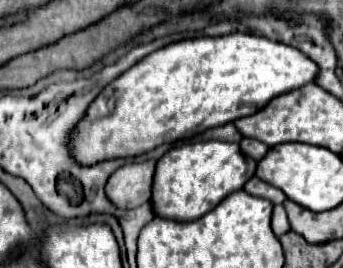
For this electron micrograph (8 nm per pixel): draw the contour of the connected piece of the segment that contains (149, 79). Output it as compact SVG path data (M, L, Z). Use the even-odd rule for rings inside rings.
M227 34L219 38L191 38L173 42L143 60L133 68L109 82L107 88L89 104L89 112L77 124L73 140L69 140L69 152L77 164L97 164L101 160L115 158L135 158L139 154L151 152L161 144L177 142L181 138L191 138L209 128L223 126L241 116L249 116L261 110L271 98L295 90L307 82L313 82L319 68L307 56L301 56L297 48L291 48L269 38L255 34Z

